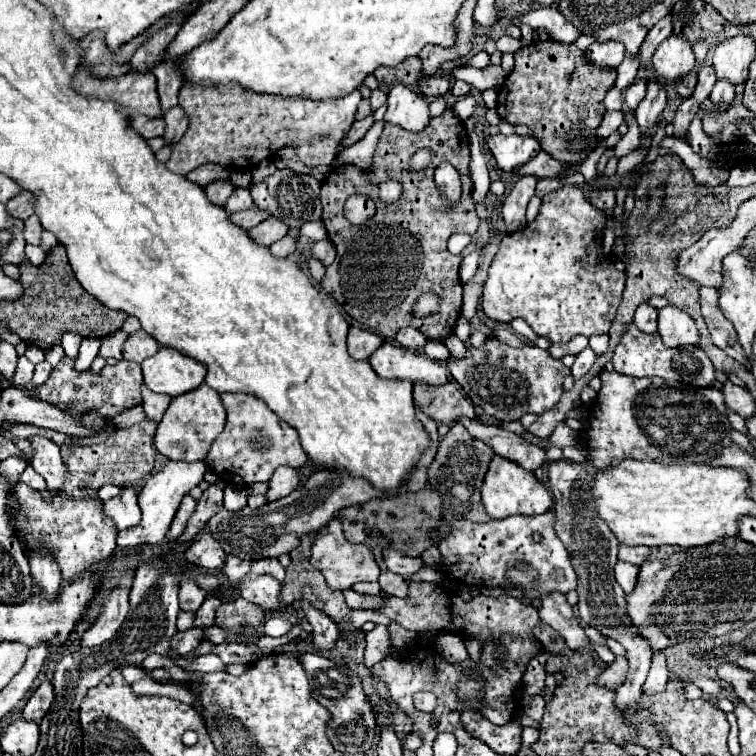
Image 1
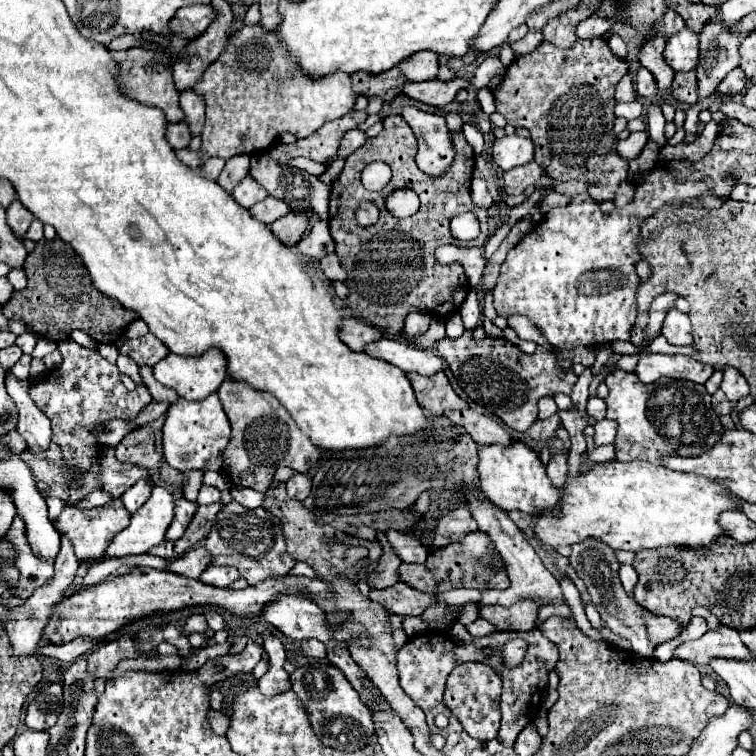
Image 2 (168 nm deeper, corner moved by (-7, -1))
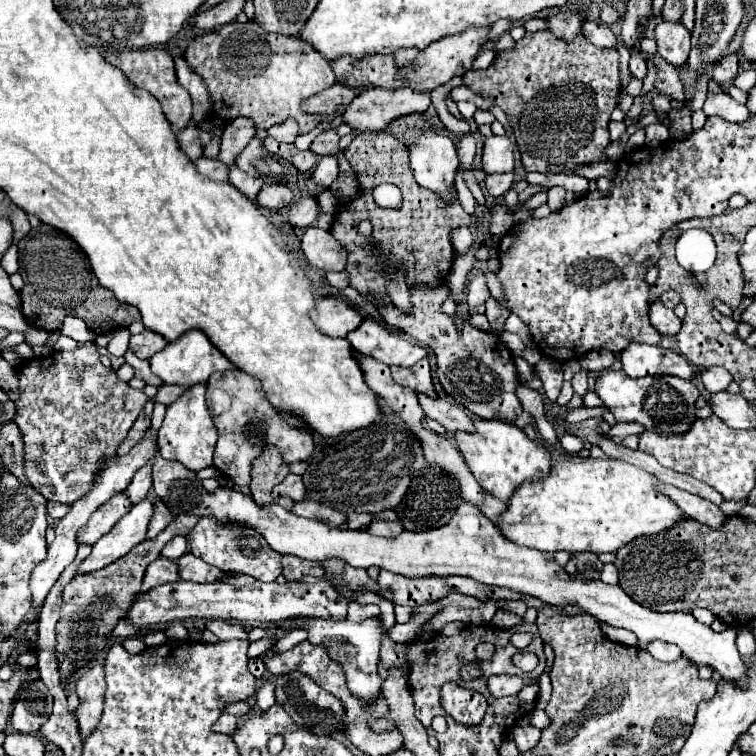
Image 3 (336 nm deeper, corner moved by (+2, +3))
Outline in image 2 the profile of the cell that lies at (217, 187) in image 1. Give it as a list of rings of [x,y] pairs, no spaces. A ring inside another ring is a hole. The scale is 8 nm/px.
[[[237,155],[237,157],[231,157],[227,159],[227,165],[225,169],[221,171],[217,183],[227,191],[231,193],[233,187],[237,187],[237,183],[249,173],[249,155]]]

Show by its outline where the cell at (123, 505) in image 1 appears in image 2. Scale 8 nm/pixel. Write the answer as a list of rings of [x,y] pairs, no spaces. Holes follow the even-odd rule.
[[[137,481],[133,487],[129,487],[129,491],[121,495],[121,501],[125,509],[133,515],[149,499],[149,495],[151,495],[151,485],[147,481]]]

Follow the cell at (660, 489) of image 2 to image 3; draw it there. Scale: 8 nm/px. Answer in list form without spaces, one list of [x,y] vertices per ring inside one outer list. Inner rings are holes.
[[[566,459],[558,461],[552,471],[542,481],[522,483],[512,493],[512,501],[508,501],[508,509],[498,515],[496,527],[506,539],[512,539],[516,545],[534,547],[538,551],[592,551],[592,553],[616,553],[620,547],[630,543],[640,535],[654,535],[672,527],[676,521],[684,517],[684,513],[672,503],[666,495],[660,495],[654,487],[658,485],[658,477],[646,473],[644,469],[630,465],[620,459]]]

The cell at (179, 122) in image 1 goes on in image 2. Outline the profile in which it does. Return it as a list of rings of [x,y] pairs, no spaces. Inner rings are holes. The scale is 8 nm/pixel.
[[[185,91],[181,95],[181,109],[185,113],[185,123],[189,125],[191,135],[199,135],[205,123],[205,103],[195,91]]]

